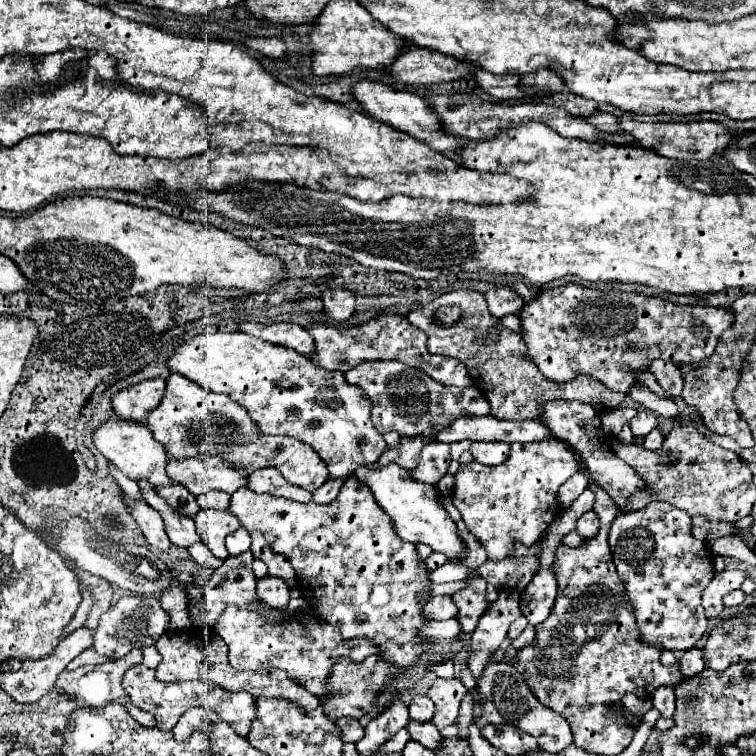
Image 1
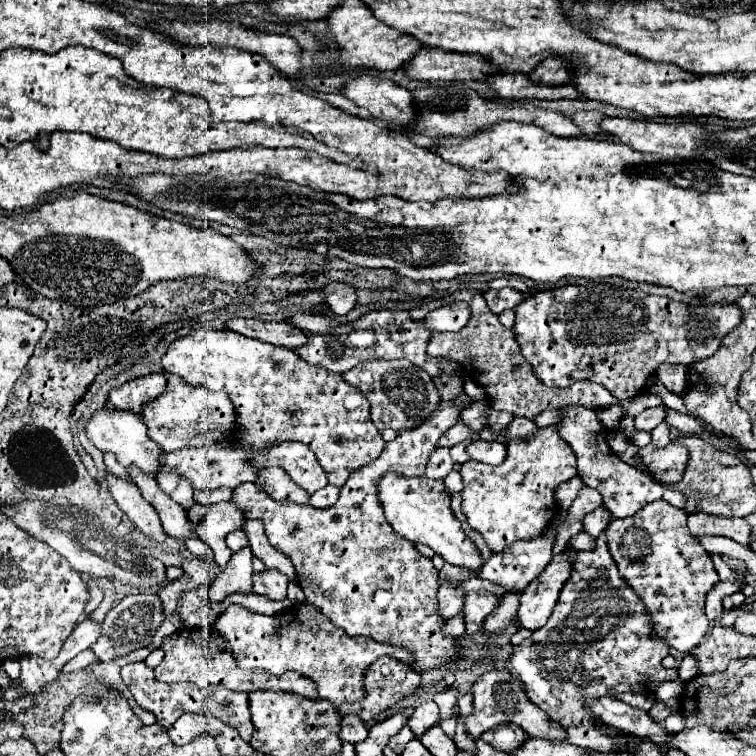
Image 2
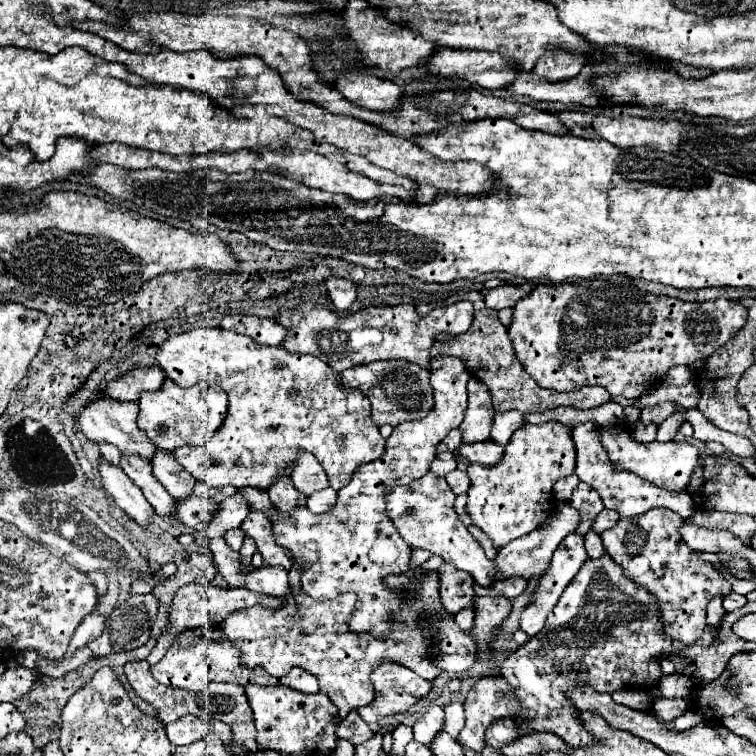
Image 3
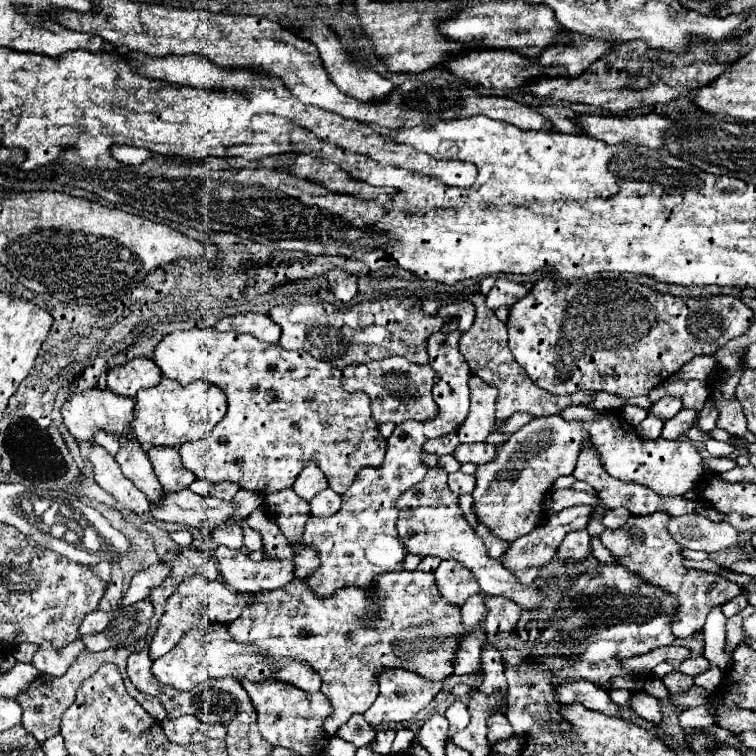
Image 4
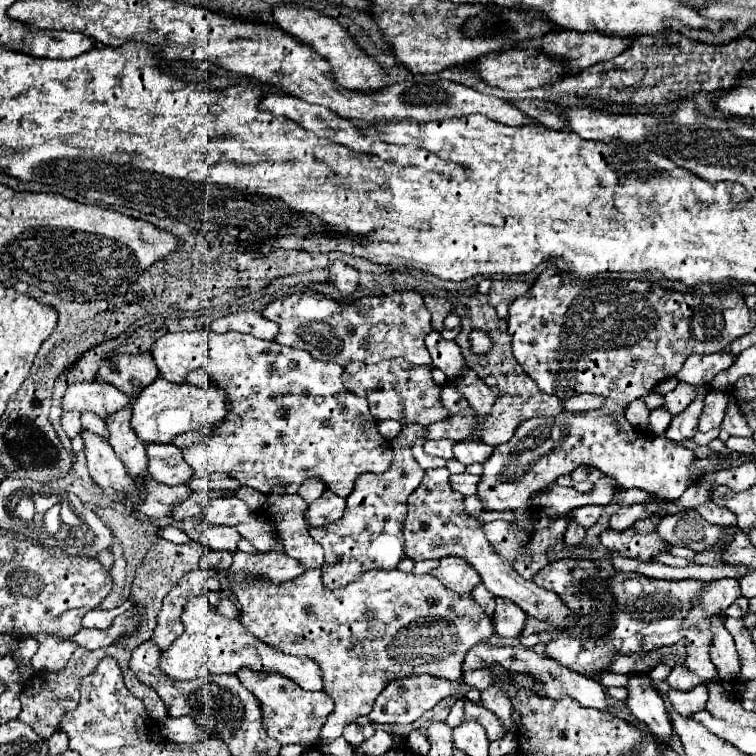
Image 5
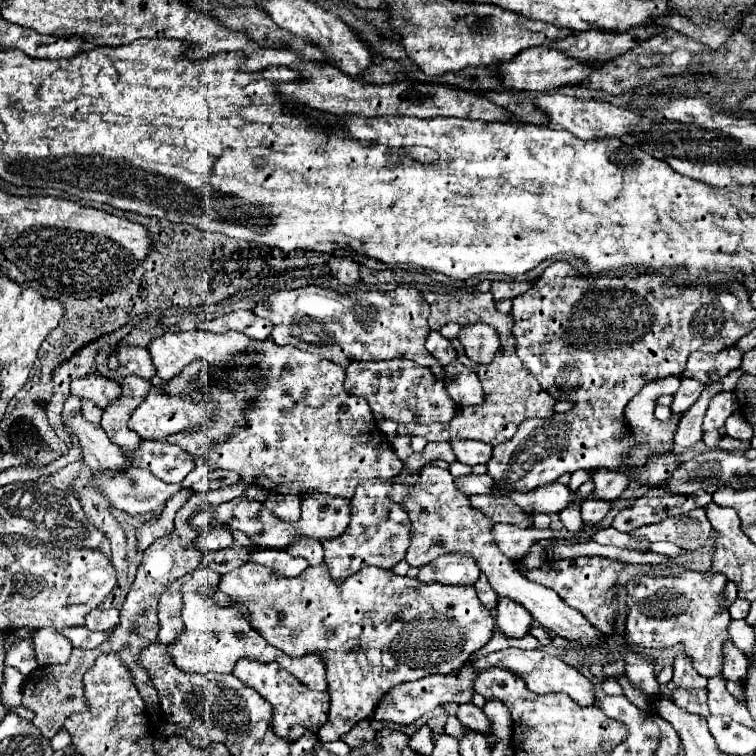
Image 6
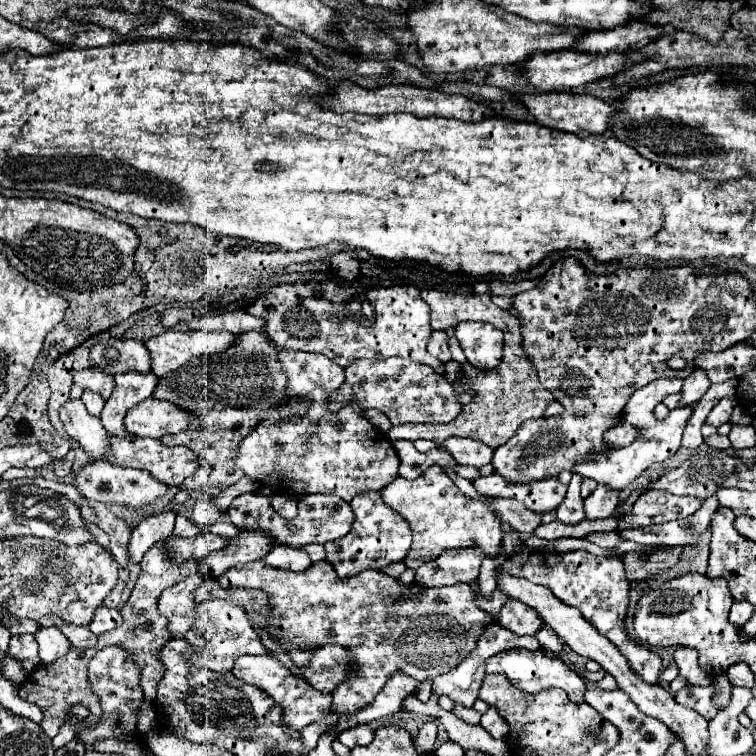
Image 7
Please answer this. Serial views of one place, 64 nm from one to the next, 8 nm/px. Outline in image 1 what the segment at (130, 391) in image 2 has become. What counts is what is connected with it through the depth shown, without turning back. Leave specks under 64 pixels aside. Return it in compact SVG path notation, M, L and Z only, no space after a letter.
M150 378L130 388L124 388L112 396L114 412L124 420L144 422L148 410L156 408L164 396L166 380L164 378Z

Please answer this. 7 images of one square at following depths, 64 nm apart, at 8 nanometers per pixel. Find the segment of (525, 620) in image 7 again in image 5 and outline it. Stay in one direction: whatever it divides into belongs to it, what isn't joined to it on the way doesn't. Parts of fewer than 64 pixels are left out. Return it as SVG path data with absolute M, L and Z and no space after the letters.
M496 598L496 610L494 610L494 630L500 638L518 638L524 630L528 614L522 612L518 604L512 600Z

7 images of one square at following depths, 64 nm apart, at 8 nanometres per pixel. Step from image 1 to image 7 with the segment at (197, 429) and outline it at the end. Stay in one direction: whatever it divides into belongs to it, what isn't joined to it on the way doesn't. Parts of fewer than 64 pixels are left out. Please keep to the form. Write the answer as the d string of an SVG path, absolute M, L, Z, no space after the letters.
M148 398L128 410L124 418L124 428L134 436L162 438L164 434L178 434L186 430L190 422L190 412L184 412L168 402Z

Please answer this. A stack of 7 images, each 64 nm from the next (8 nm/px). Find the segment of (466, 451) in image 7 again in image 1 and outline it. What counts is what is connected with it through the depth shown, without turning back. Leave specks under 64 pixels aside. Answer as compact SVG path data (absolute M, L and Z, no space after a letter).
M472 442L470 446L474 460L478 460L480 464L488 464L488 466L502 464L508 458L508 450L510 446L504 442Z

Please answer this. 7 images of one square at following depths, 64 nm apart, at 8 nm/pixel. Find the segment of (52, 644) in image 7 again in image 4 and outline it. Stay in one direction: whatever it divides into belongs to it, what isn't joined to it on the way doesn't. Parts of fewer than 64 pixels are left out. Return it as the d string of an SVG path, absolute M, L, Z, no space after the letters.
M74 640L72 644L56 650L54 646L50 646L48 642L40 644L36 654L34 654L34 660L32 660L32 666L40 672L40 674L50 674L50 676L62 676L72 660L76 660L76 656L84 650L84 644L80 644L80 640Z

